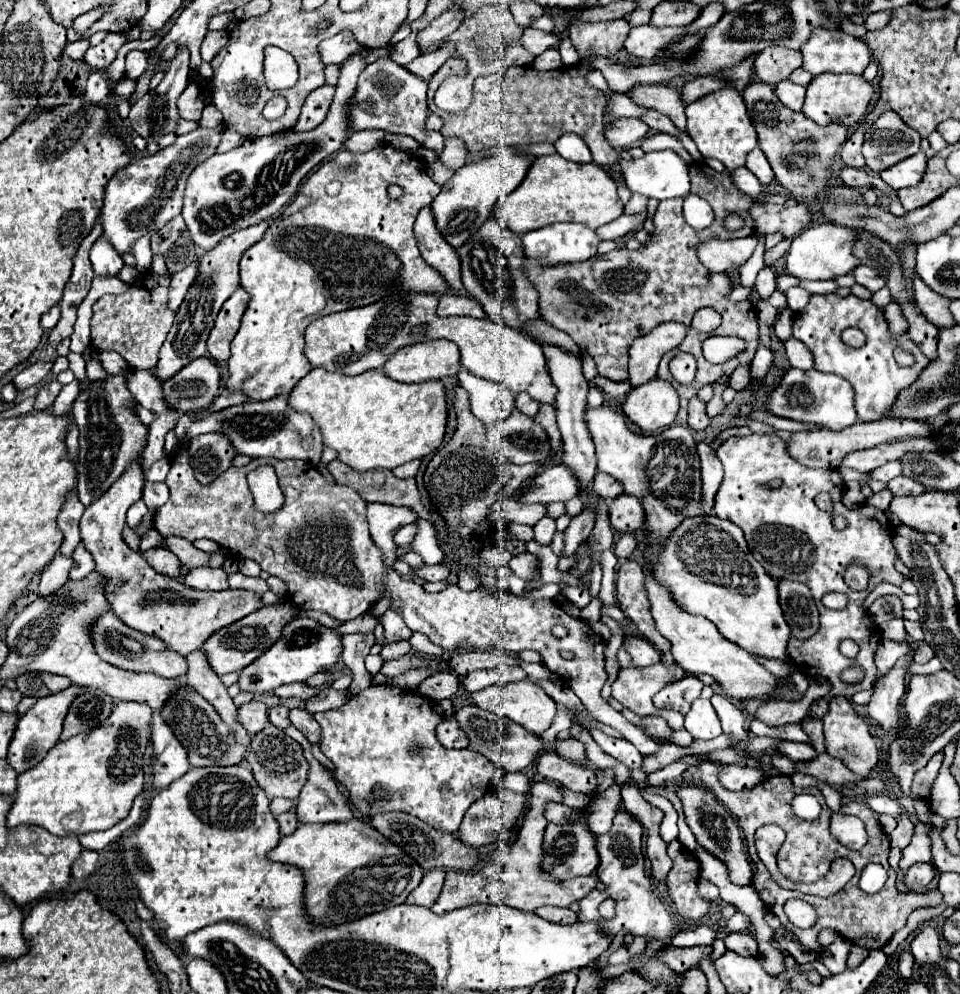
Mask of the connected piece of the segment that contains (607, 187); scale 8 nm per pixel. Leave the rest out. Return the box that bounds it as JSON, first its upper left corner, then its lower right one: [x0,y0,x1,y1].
[493,154,623,234]

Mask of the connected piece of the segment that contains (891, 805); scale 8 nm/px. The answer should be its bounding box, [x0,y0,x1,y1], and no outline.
[867,794,904,819]

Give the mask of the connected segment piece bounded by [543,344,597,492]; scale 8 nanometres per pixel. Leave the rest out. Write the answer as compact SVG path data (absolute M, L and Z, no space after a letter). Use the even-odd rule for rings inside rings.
M543 344L543 354L547 358L547 368L549 368L549 374L555 382L555 386L559 388L559 394L557 394L557 424L559 424L559 430L561 430L561 436L563 436L563 458L561 458L561 464L567 466L573 476L577 478L579 482L579 488L581 492L587 490L589 482L593 482L595 474L597 474L597 460L595 460L595 448L593 448L593 440L587 432L587 424L583 420L583 414L585 414L585 406L587 406L587 390L589 390L589 384L581 372L581 358L579 354L575 352L569 352L561 346L551 346L551 344Z

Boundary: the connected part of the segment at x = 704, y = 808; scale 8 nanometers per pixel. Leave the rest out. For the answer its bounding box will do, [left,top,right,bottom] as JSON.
[677,784,753,886]

